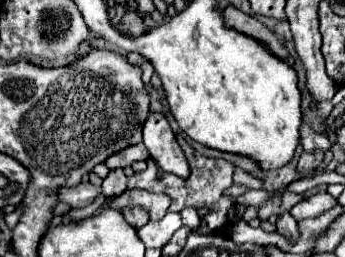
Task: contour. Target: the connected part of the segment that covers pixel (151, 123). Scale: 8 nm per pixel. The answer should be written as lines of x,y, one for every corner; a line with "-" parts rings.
151,114
145,122
145,128
143,128
143,144
147,146
151,158
169,174
177,174
179,178
187,178
189,176
189,164
187,164
187,158
181,150
181,146
177,144
175,140
175,134
167,122
167,118
163,114

